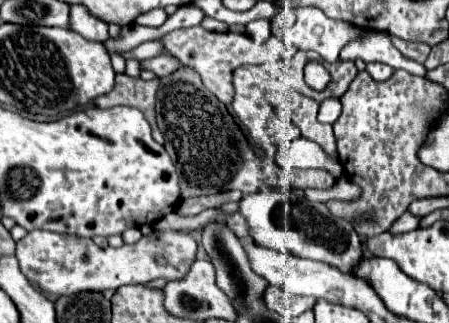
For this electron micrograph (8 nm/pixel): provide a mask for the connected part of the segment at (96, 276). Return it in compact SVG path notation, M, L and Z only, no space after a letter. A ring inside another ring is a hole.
M31 230L17 242L17 260L21 272L31 284L55 296L73 296L87 290L117 290L127 284L147 284L153 280L183 280L197 256L197 242L189 232L157 230L143 236L137 244L121 248L99 248L91 238L55 234L47 230Z

